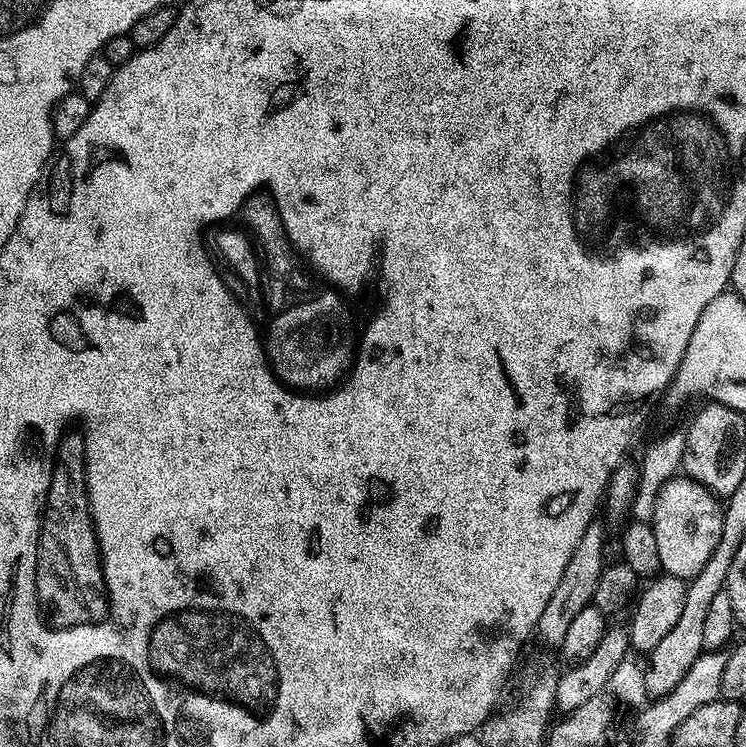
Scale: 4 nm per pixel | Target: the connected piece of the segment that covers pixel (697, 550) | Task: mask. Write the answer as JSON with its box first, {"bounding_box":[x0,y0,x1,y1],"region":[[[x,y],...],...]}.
{"bounding_box":[650,474,724,576],"region":[[[683,474],[673,476],[661,486],[650,521],[658,542],[660,568],[670,576],[696,576],[706,566],[710,554],[714,554],[718,538],[722,538],[723,521],[724,509],[716,493]]]}

